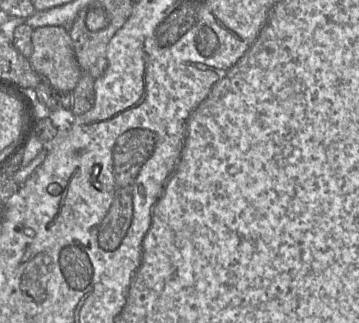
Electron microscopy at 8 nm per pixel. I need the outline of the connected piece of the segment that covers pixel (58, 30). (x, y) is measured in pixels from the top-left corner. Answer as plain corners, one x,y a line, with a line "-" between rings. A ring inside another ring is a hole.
42,26
33,29
32,54
28,60
43,80
54,90
62,92
72,92
82,73
76,60
72,39
68,31
61,26

